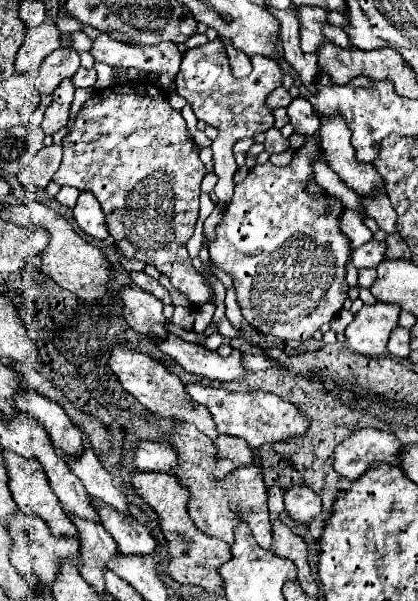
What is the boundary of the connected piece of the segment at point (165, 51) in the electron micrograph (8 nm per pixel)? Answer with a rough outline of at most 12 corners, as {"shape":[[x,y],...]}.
{"shape":[[106,34],[94,40],[94,60],[158,76],[168,90],[180,70],[172,42],[128,46]]}

